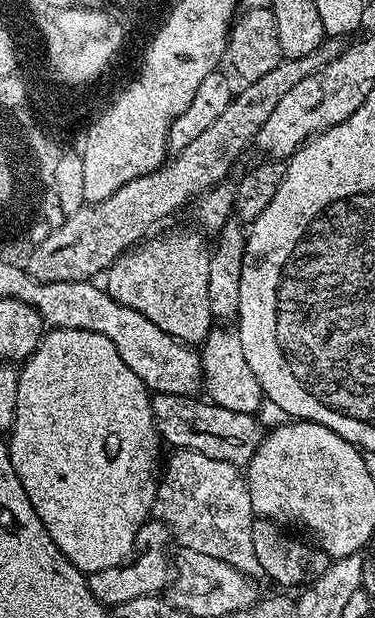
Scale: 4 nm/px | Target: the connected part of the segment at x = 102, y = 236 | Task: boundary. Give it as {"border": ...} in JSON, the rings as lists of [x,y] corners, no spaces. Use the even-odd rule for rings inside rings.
{"border":[[[325,37],[324,42],[309,55],[281,59],[273,71],[243,85],[221,116],[180,154],[165,161],[154,173],[130,180],[129,184],[118,188],[106,200],[86,204],[78,212],[67,215],[62,225],[49,231],[47,237],[41,243],[39,241],[30,255],[25,257],[24,267],[28,275],[38,283],[68,283],[91,281],[99,273],[101,275],[107,271],[121,254],[135,247],[154,224],[172,215],[186,201],[193,201],[223,183],[234,161],[248,144],[253,143],[260,127],[274,112],[282,96],[286,96],[298,81],[336,60],[345,47],[343,39]]]}

